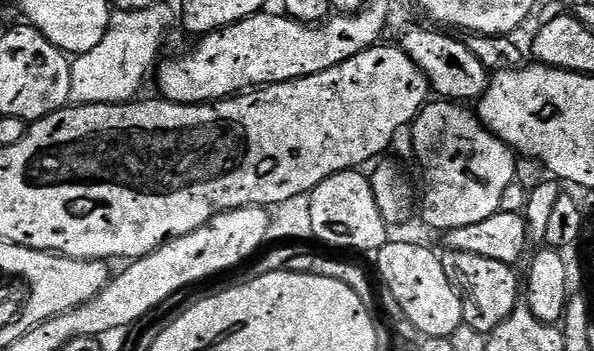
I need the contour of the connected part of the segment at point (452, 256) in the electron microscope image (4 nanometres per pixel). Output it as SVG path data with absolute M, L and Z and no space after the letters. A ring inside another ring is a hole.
M448 249L440 262L446 271L446 279L450 279L462 299L464 324L474 327L474 331L492 333L521 304L522 281L516 278L517 270L513 266L498 263L498 259L486 259L482 255L453 249Z

